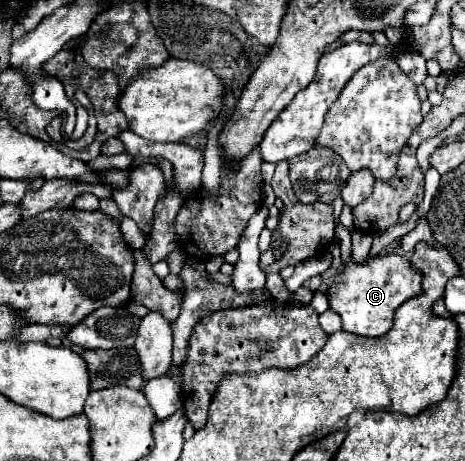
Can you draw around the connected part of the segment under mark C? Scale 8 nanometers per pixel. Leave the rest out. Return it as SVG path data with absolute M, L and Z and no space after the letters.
M386 254L370 258L366 264L348 262L344 272L336 276L328 300L330 308L340 314L346 332L378 338L390 330L394 310L418 294L422 294L422 272L418 272L404 256Z

